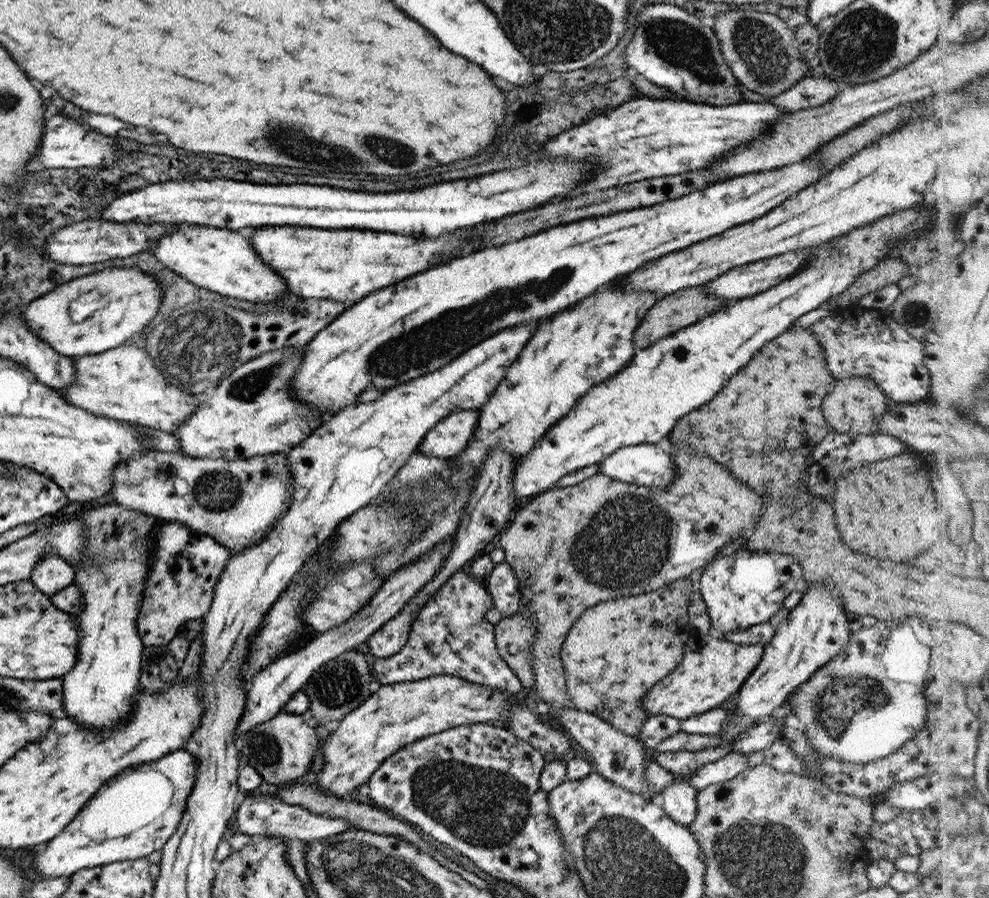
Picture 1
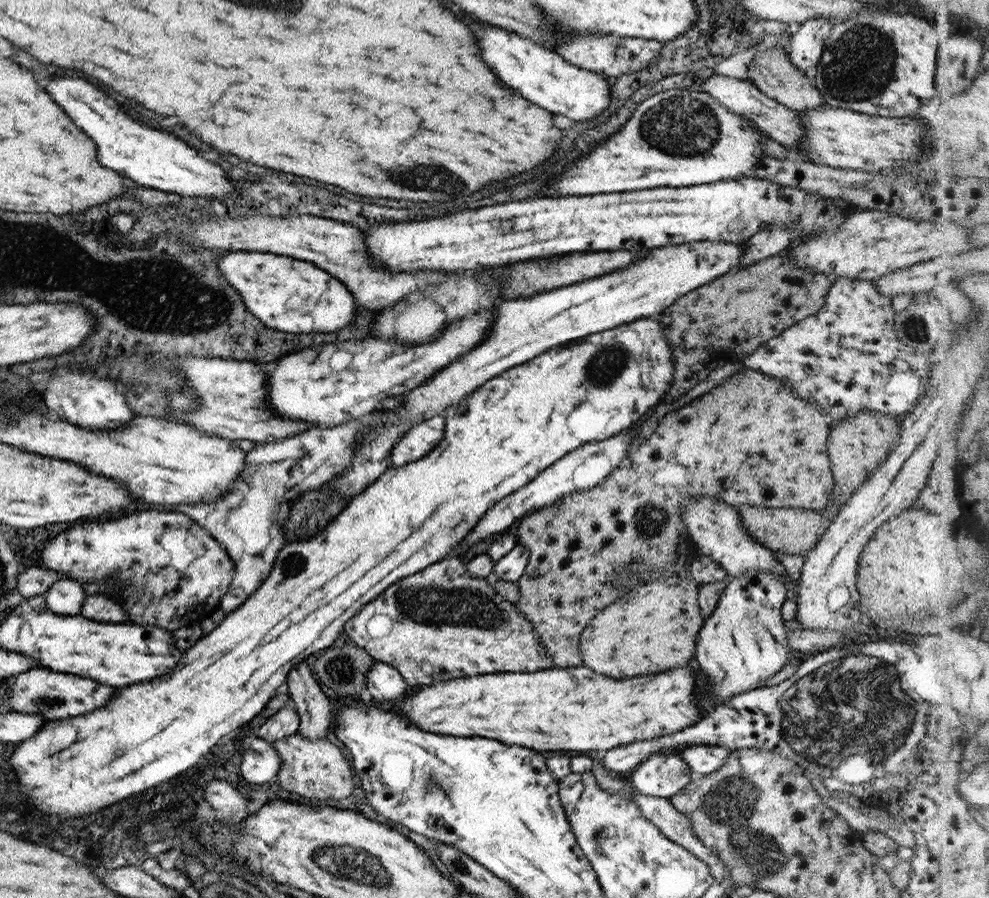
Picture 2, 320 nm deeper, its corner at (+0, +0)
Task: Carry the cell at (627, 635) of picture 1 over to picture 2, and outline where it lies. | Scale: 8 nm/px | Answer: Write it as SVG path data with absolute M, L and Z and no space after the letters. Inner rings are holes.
M680 572L643 582L619 597L600 610L579 635L582 665L597 674L631 678L687 664L693 656L697 630L703 625L697 602L699 585Z

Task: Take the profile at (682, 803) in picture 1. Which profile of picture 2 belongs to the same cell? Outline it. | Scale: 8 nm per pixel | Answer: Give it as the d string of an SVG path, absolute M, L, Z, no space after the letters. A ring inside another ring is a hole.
M653 753L635 766L630 783L638 794L668 799L691 778L691 771L679 754Z

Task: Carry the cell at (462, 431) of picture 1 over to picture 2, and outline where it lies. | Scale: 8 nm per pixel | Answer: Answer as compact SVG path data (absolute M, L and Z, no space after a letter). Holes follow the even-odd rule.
M435 415L408 428L391 447L390 466L403 466L425 456L443 436L443 425L443 417Z

